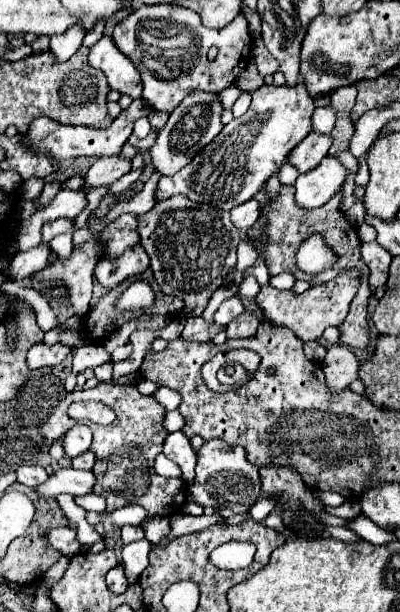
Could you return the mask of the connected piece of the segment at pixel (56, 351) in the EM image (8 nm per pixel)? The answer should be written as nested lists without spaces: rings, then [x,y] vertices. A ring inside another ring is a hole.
[[[36,343],[30,347],[28,351],[28,367],[30,369],[40,369],[40,367],[48,367],[48,365],[58,365],[62,363],[74,349],[70,345],[62,345],[62,343]]]

